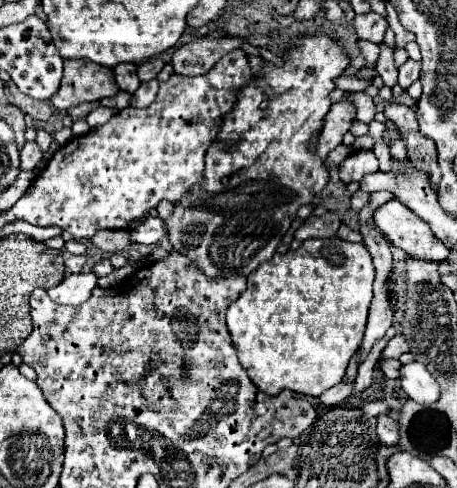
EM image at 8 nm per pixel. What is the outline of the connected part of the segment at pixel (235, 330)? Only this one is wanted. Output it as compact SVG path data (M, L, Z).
M339 237L309 239L297 251L273 255L247 277L247 289L227 309L227 327L237 349L237 357L251 381L267 395L281 389L319 397L323 391L341 383L349 359L361 345L369 303L373 299L375 267L363 243L349 243Z

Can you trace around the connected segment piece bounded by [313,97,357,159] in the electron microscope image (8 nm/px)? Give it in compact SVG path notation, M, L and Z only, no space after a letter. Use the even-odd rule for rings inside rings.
M343 97L339 103L331 107L331 111L325 117L325 125L319 133L319 139L315 141L313 147L321 159L327 159L327 153L343 143L343 135L355 121L355 113L357 113L355 105L347 97Z

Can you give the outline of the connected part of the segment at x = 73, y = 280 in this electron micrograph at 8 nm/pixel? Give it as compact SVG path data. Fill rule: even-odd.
M77 273L67 275L61 285L49 289L49 297L59 305L81 305L89 299L91 291L97 287L97 275L95 273Z

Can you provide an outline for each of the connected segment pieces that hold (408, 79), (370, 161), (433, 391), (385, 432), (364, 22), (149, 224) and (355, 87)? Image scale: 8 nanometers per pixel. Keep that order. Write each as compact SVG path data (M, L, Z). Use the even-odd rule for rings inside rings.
M409 59L407 63L403 63L399 67L399 85L403 89L407 89L411 83L415 83L419 79L419 75L421 75L421 61Z
M353 151L341 165L339 165L339 179L343 183L361 181L367 173L377 171L377 157L373 151Z
M419 361L403 365L399 381L401 381L401 387L407 393L407 397L417 401L419 405L431 405L439 399L439 385L437 385L435 377Z
M389 415L377 417L377 433L379 433L379 439L383 445L395 447L399 443L399 425Z
M367 13L367 15L357 15L355 17L355 31L359 39L371 41L371 43L381 43L387 31L387 19L383 19L377 13Z
M147 215L143 221L129 229L129 241L137 245L157 245L167 235L165 225L159 217Z
M341 75L339 79L335 79L335 83L337 83L337 87L341 91L353 91L353 93L357 93L357 91L367 89L371 85L371 79L357 79L357 77L343 77Z

